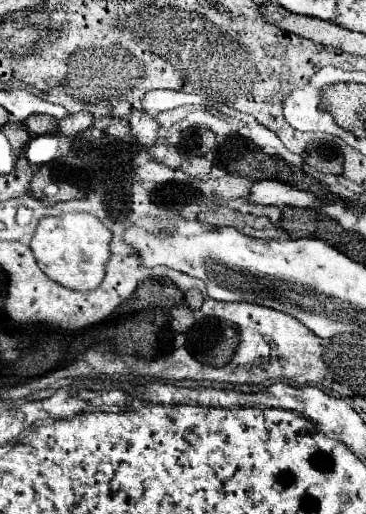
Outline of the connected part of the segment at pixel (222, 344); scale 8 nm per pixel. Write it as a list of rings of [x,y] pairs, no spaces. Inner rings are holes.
[[[202,319],[186,333],[188,353],[202,365],[224,367],[230,363],[238,345],[238,335],[232,333],[232,325],[220,319]]]

